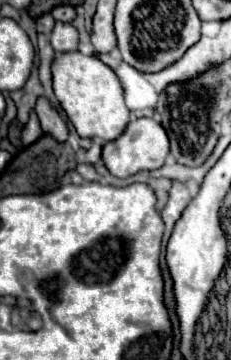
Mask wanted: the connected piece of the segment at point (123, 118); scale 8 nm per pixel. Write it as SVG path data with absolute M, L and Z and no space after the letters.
M81 52L57 54L53 62L53 90L81 138L97 136L105 142L115 140L131 120L131 110L125 104L117 74L97 56L83 56Z

